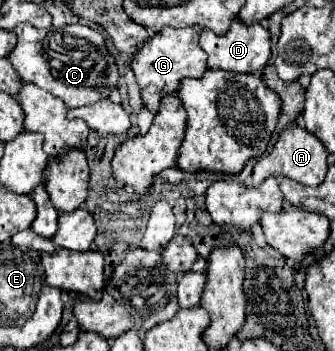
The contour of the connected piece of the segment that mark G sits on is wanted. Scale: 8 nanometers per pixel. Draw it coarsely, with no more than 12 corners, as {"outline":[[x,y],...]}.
{"outline":[[164,27],[130,67],[152,113],[208,69],[198,31]]}

